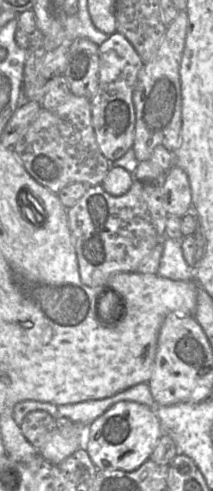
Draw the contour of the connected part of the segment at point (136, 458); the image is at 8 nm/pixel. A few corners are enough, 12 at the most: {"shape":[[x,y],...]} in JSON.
{"shape":[[120,401],[89,425],[98,470],[131,472],[162,434],[149,406]]}

